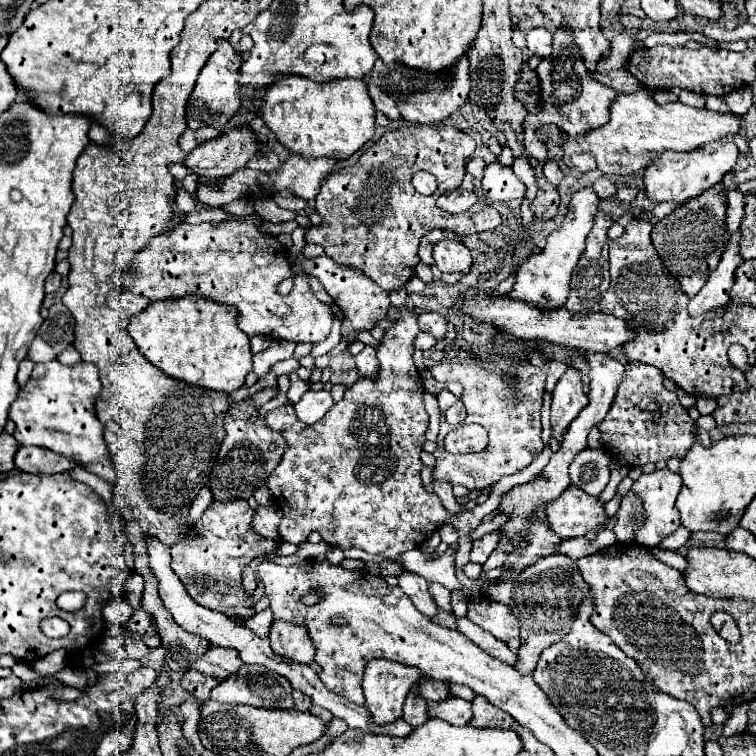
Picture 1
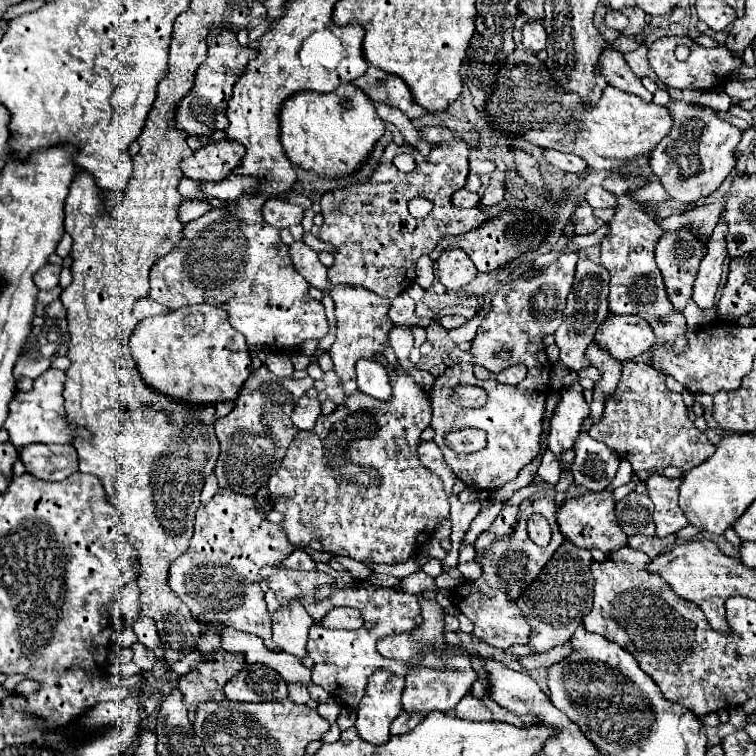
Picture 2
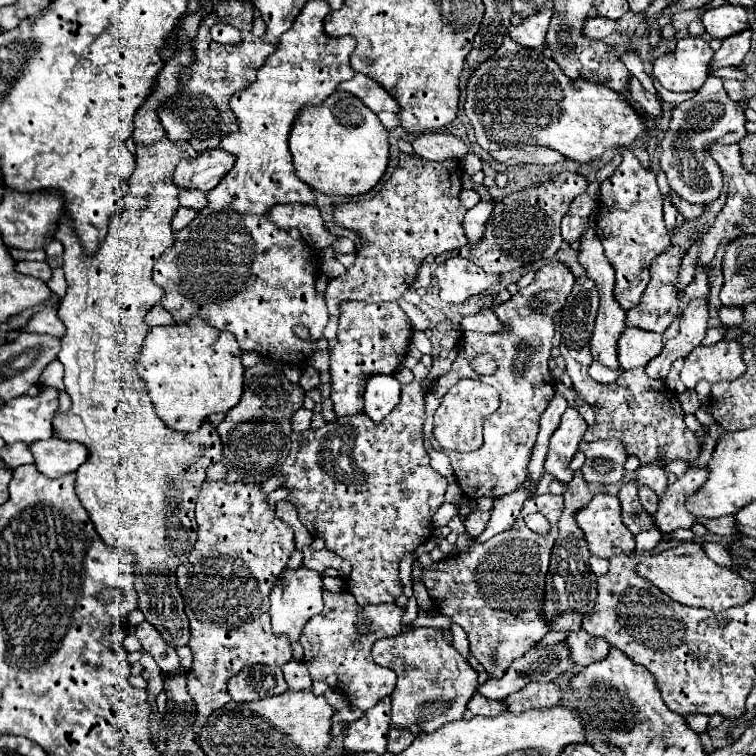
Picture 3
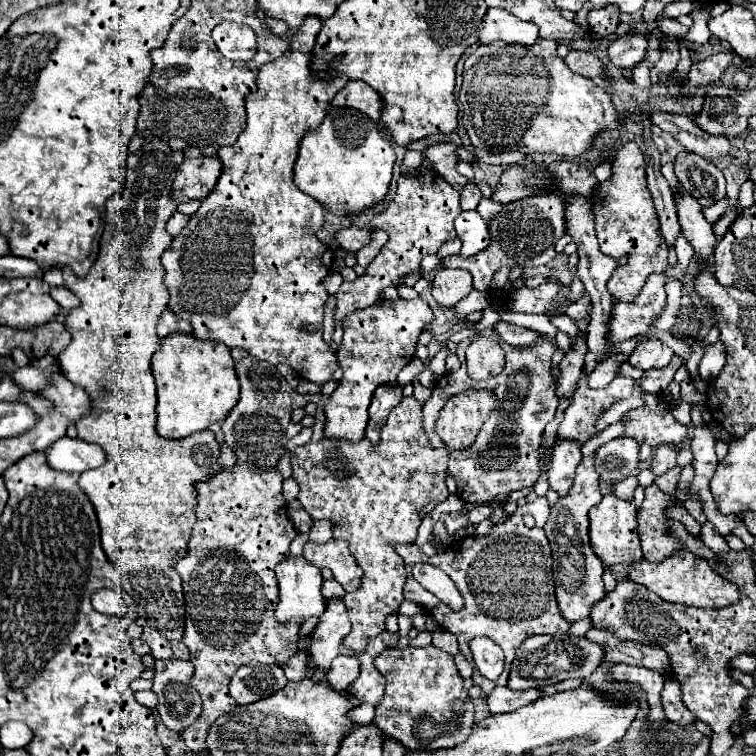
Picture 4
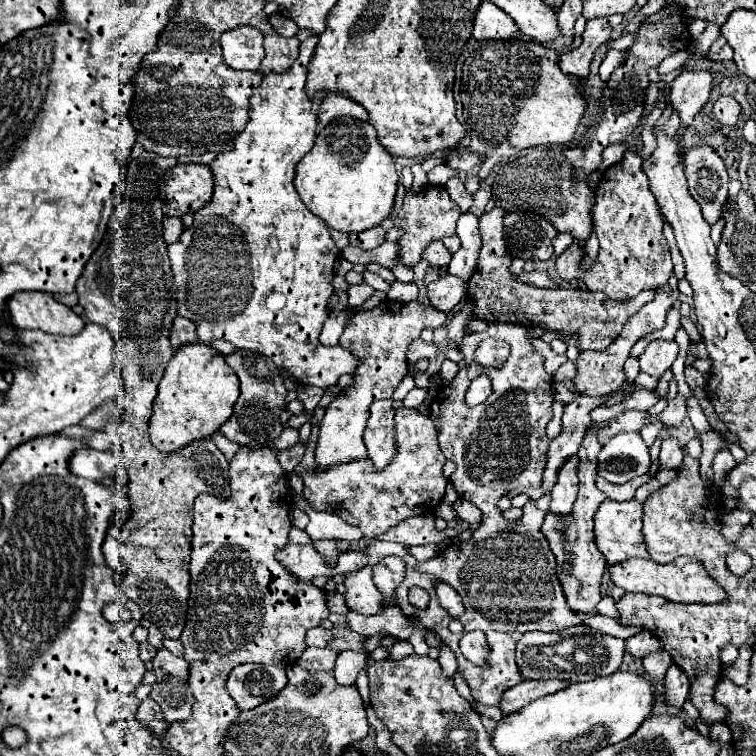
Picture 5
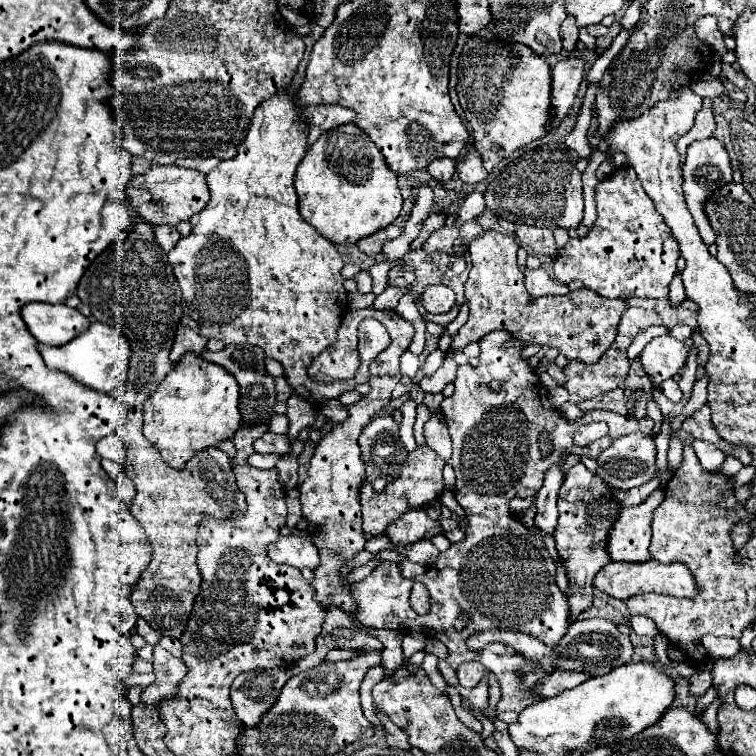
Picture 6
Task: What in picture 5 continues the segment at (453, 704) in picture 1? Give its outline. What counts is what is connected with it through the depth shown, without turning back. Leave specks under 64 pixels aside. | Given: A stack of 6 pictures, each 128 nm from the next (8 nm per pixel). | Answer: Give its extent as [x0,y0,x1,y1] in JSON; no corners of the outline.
[500,680,568,714]

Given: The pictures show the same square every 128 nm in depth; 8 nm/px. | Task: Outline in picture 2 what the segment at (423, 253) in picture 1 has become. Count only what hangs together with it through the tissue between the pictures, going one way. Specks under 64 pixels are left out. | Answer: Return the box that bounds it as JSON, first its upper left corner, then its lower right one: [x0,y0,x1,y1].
[432,208,552,272]

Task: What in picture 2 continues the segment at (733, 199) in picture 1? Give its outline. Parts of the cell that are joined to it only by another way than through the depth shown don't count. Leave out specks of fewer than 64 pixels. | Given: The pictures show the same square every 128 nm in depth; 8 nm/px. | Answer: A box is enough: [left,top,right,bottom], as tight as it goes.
[692,224,726,310]

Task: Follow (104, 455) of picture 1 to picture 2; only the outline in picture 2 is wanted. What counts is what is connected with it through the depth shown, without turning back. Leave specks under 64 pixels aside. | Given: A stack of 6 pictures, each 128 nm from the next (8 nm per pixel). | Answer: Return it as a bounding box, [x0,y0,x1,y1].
[4,368,90,448]

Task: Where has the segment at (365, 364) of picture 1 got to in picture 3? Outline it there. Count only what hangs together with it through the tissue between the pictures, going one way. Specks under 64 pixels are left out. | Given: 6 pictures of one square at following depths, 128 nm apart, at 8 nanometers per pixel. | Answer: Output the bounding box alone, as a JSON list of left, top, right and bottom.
[364,376,402,424]

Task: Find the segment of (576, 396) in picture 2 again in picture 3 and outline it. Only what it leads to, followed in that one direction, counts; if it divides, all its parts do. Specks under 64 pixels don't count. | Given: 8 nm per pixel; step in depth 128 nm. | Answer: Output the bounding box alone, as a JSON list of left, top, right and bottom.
[544,408,586,484]

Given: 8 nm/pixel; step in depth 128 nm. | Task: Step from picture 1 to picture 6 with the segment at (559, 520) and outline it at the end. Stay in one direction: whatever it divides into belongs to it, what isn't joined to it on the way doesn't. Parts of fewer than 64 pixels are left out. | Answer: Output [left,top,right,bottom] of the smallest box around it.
[608,490,664,562]

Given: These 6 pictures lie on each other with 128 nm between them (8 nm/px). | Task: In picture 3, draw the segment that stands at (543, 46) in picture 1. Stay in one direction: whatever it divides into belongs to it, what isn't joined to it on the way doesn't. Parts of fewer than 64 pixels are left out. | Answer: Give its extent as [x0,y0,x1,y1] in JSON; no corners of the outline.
[508,10,552,48]

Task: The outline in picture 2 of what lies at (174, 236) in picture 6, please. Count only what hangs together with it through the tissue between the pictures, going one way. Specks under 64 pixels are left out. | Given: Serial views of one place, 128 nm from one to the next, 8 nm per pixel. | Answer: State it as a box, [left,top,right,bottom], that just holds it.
[178,200,212,224]

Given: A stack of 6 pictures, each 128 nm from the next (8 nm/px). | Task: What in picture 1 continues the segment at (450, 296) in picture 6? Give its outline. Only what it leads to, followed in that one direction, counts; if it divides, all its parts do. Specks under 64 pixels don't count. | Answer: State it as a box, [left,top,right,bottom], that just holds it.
[434,240,472,274]

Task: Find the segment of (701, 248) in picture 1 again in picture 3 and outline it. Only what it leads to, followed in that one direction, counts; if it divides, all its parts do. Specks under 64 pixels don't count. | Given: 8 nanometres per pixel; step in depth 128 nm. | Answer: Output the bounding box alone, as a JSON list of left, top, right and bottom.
[626,246,684,334]

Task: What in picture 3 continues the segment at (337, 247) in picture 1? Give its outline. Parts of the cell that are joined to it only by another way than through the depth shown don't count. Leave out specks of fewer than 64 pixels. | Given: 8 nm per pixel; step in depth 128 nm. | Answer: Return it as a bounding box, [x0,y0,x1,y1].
[324,154,466,340]

